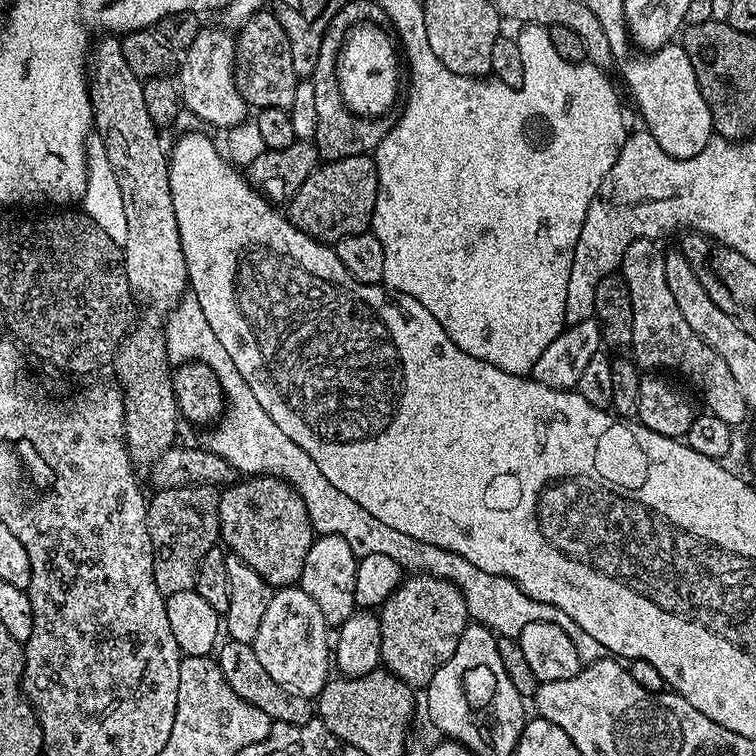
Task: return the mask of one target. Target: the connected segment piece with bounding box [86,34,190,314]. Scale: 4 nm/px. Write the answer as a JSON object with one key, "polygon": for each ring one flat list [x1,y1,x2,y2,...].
{"polygon":[[101,35,101,40,91,45,90,59,87,61,90,95,92,98,92,114,95,131,106,146,106,154,110,154,110,166,114,170,114,178,118,182,118,191,122,193,122,211,126,214,126,242,124,250,124,268,128,271,128,284,137,297,140,296,148,304,153,304,162,314,167,313,178,304,181,296,189,291,186,258,182,254,182,242,178,234,178,218,174,218,174,202,170,194,170,178,168,177,169,153,166,144,160,141,161,129,150,122,150,113,146,110,146,101,142,90,144,81,130,70,130,65,122,54,120,40,115,35]]}

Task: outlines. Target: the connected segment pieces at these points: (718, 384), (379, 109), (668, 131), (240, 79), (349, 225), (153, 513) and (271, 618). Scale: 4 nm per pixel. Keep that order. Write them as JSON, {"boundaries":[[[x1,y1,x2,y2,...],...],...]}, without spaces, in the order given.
{"boundaries":[[[645,238,630,242,626,246,626,254,618,269,626,286,630,286,630,306,634,306,634,338,630,349,631,359,641,370,664,370,681,372,696,387,698,395,704,399,709,413,729,426,737,426,749,419,750,409,742,398,738,385,727,368,726,362,718,358,718,354,694,330,690,330,686,318,682,318,682,310,678,310,678,302,674,302,674,294,670,294,670,286,666,286,665,249,660,249,655,239]],[[360,25,350,31,337,64,340,93,356,115,378,118,385,115,396,100,398,58,385,29,377,25]],[[679,43,665,44,663,48,649,51,647,54,636,54,640,56,619,57,618,68,640,107,640,116,644,119,643,127,652,135,654,142,666,154,670,154,679,160,694,158,694,154,701,152,706,142,714,135,712,127,712,115,710,106,706,106,706,98,702,98,702,90,698,90,698,78,694,78,694,66,690,66,690,58,685,54]],[[261,10,255,12,238,30,236,36,236,85,242,98,253,109,292,107,294,90,298,77,294,70,294,58,290,58,290,38,286,38,286,30,277,18,275,11]],[[371,155,329,160,316,167,310,178,302,182,298,194,287,201,286,215,298,230,332,246,343,236,362,234,371,229,379,189,378,170]],[[184,484,180,488,164,488,148,500,148,529,154,550,154,582,165,598,196,587,198,562,206,558,206,550,217,547,220,540,218,502,220,492,210,484]],[[289,586,273,591,270,606,262,626,251,646,258,654,258,662,266,669,266,674,282,686,282,690,309,698,319,697,320,691,328,685,330,673,334,668,334,652,330,647,330,626,322,618,314,598,299,586]]]}

